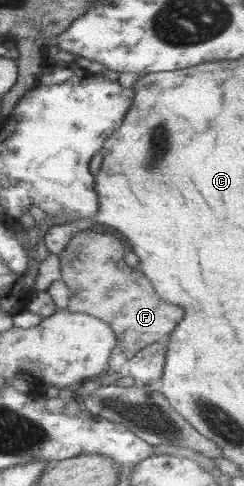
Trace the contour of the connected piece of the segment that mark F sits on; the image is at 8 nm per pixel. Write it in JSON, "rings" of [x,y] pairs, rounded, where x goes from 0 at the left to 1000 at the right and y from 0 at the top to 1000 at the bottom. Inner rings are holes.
{"rings":[[[361,469],[295,484],[234,529],[246,578],[279,595],[270,638],[365,646],[439,665],[475,693],[475,710],[525,741],[586,714],[672,702],[754,644],[738,632],[676,623],[635,607],[574,556],[504,539],[508,519],[504,496]]]}

